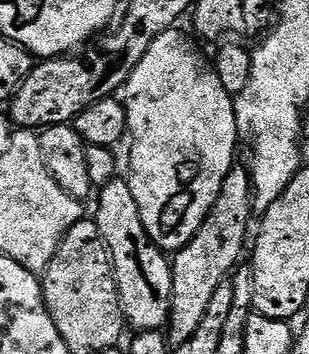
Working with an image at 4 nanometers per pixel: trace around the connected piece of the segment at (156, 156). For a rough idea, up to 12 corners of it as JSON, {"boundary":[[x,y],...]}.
{"boundary":[[174,27],[123,90],[131,195],[169,255],[239,146],[234,98]]}

